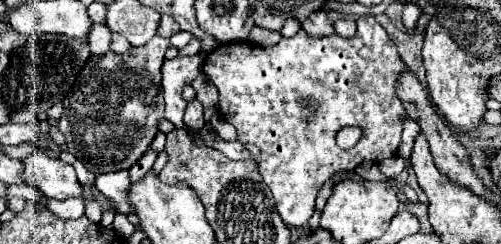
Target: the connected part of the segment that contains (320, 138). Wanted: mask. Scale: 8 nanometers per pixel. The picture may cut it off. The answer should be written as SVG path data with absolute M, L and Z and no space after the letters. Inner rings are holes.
M360 16L358 30L352 38L342 38L338 34L314 38L298 30L292 38L282 38L270 48L250 42L220 44L204 60L204 74L220 92L218 112L236 128L238 142L250 142L260 148L258 170L274 194L278 214L290 228L308 224L316 194L330 176L342 170L354 170L364 162L378 164L396 154L404 128L402 120L408 118L402 100L396 96L396 86L404 72L406 66L398 56L396 44L374 16ZM344 126L362 128L362 138L350 150L342 150L336 144L336 134Z

